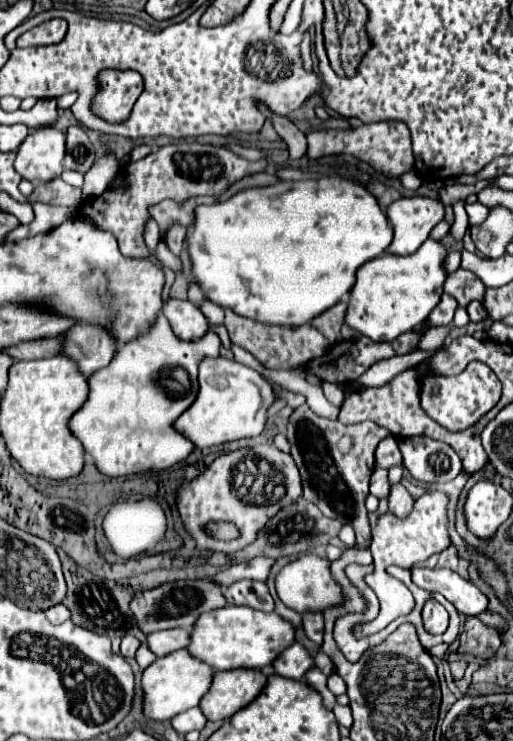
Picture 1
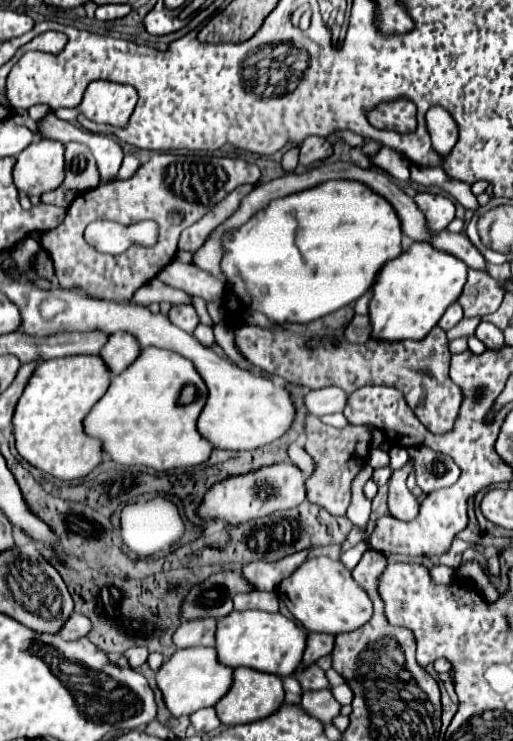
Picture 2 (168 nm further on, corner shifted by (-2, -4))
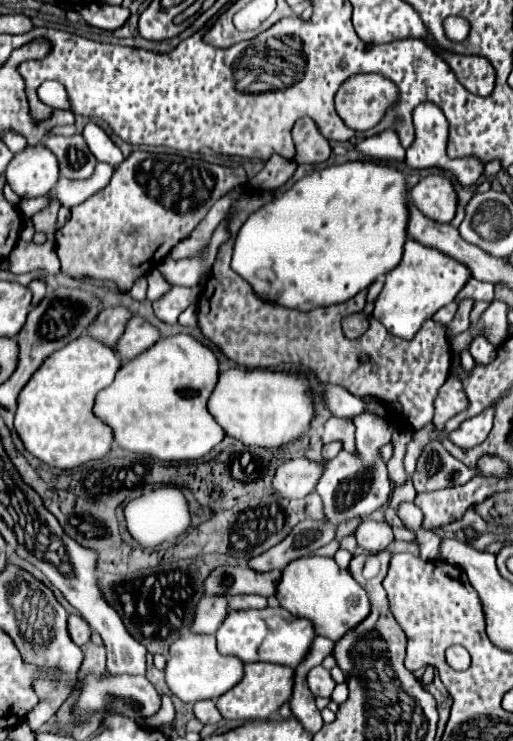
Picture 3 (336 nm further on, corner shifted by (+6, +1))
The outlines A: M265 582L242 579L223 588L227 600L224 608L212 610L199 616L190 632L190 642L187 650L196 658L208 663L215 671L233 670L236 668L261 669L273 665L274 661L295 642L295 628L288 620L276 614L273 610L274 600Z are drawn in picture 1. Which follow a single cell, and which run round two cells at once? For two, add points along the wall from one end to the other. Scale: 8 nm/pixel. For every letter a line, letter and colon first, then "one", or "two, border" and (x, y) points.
A: two, border (227, 605), (245, 605), (266, 612), (273, 611)

